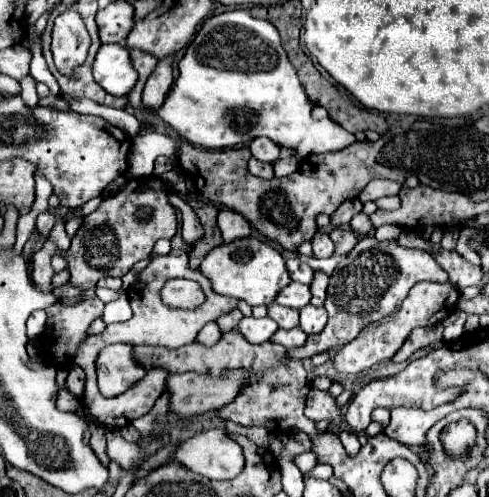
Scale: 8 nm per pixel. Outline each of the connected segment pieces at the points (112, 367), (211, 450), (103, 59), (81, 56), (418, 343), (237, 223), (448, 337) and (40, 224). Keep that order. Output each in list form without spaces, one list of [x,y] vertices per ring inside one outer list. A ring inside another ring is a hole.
[[[109,345],[97,359],[99,390],[107,397],[115,397],[135,385],[143,375],[143,367],[133,361],[129,345]]]
[[[223,429],[201,431],[181,441],[171,461],[209,479],[233,479],[243,471],[243,451]]]
[[[121,43],[101,45],[93,63],[95,81],[111,95],[127,95],[137,83],[137,71],[129,61],[129,49]]]
[[[67,9],[55,19],[53,27],[53,59],[61,75],[75,75],[75,69],[81,67],[87,59],[91,37],[81,21],[81,15],[73,9]]]
[[[435,325],[435,327],[427,327],[427,329],[415,329],[407,341],[403,343],[403,347],[399,349],[399,353],[393,357],[393,363],[401,363],[407,361],[411,357],[411,353],[423,349],[423,347],[431,347],[435,343],[443,343],[443,325]]]
[[[231,209],[219,211],[217,225],[221,229],[223,241],[227,241],[227,243],[229,241],[235,241],[235,239],[241,239],[241,237],[248,237],[251,234],[250,223],[245,217],[241,217],[241,213],[231,211]]]
[[[455,311],[455,315],[457,315],[455,323],[445,327],[445,341],[455,341],[455,339],[459,339],[465,333],[463,327],[465,327],[465,321],[467,321],[469,315],[465,311]]]
[[[49,211],[41,213],[36,219],[36,229],[40,234],[48,237],[51,229],[55,225],[56,216]]]

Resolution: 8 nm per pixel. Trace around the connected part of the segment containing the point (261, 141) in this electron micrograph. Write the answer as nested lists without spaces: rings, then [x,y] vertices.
[[[257,137],[255,141],[251,141],[249,149],[251,149],[251,155],[263,163],[275,163],[279,159],[279,145],[275,145],[267,137]]]

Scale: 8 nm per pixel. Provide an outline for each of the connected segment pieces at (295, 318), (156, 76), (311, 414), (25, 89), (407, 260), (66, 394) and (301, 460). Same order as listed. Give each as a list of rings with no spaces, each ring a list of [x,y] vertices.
[[[277,303],[269,305],[269,317],[281,327],[281,329],[293,329],[299,327],[299,311],[297,309],[289,309],[289,307],[281,307]]]
[[[175,55],[163,57],[157,63],[151,77],[147,79],[147,85],[143,89],[143,105],[145,107],[151,107],[157,111],[161,107],[161,103],[165,101],[165,95],[173,85],[173,61],[175,61]]]
[[[311,389],[307,395],[307,405],[304,409],[305,415],[313,421],[329,419],[333,425],[339,425],[339,409],[335,405],[335,399],[329,391],[317,391]]]
[[[27,75],[19,83],[21,83],[21,97],[23,97],[25,105],[37,107],[39,105],[39,97],[37,97],[37,91],[35,91],[35,79],[31,75]]]
[[[371,235],[359,239],[355,249],[347,257],[339,259],[331,275],[325,301],[325,309],[329,313],[327,327],[323,329],[323,333],[311,335],[303,347],[289,351],[289,357],[307,359],[353,341],[363,327],[381,321],[383,317],[389,317],[393,311],[397,311],[409,289],[419,281],[445,283],[449,281],[449,277],[427,251],[405,249],[397,241],[377,243],[377,239]]]
[[[62,388],[58,392],[56,399],[57,408],[63,412],[77,412],[80,399],[75,397],[66,388]]]
[[[309,451],[309,453],[301,453],[294,458],[294,463],[300,471],[307,473],[311,467],[315,467],[315,465],[317,465],[317,457],[315,457],[311,451]]]

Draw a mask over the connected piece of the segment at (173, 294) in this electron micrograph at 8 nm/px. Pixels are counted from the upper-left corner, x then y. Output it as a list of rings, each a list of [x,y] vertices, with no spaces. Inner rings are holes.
[[[173,279],[163,285],[161,301],[165,301],[165,305],[177,307],[177,309],[195,309],[205,301],[205,297],[203,297],[201,287],[195,281]]]

